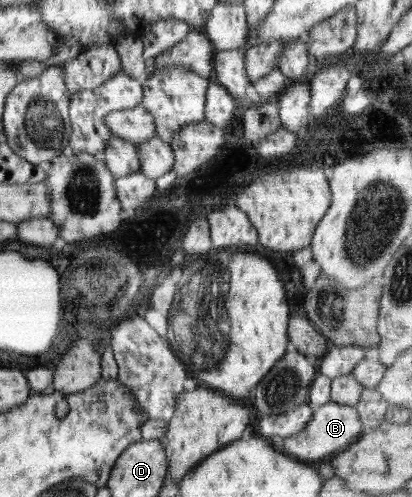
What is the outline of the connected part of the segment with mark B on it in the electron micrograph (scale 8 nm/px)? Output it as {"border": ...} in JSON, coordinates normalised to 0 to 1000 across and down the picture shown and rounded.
{"border":[[[801,807],[789,815],[760,815],[760,823],[762,835],[748,847],[748,855],[738,859],[738,867],[692,883],[687,899],[687,911],[694,915],[723,928],[748,928],[755,936],[786,924],[791,915],[811,915],[811,911],[845,903],[879,875],[879,855],[864,819],[823,815]]]}

